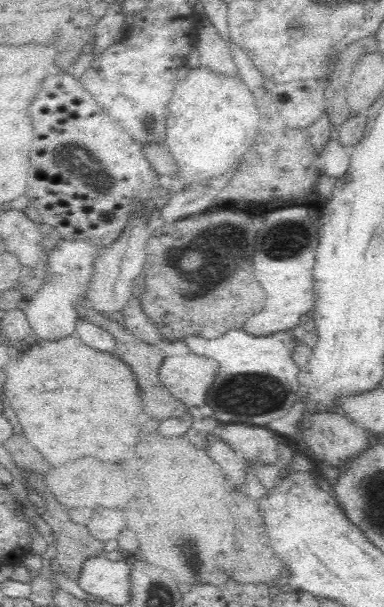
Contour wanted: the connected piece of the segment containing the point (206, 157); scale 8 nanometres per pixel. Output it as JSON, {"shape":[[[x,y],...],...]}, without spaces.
{"shape":[[[198,67],[198,69],[192,69],[190,73],[188,73],[188,77],[184,79],[184,81],[180,81],[178,83],[178,87],[176,87],[176,91],[174,91],[174,95],[172,95],[172,99],[170,99],[170,103],[168,103],[168,113],[166,113],[166,147],[168,147],[167,151],[172,156],[172,160],[176,162],[176,173],[174,175],[170,175],[168,178],[164,180],[164,184],[166,183],[166,188],[170,190],[170,193],[178,192],[180,190],[185,190],[190,186],[196,184],[206,184],[212,178],[217,178],[218,176],[224,176],[228,169],[232,169],[232,173],[234,173],[234,169],[238,167],[236,163],[240,163],[242,161],[244,153],[250,149],[250,145],[252,145],[252,141],[256,139],[258,136],[258,127],[260,127],[260,113],[258,113],[258,109],[256,109],[256,101],[254,101],[254,97],[252,97],[252,93],[250,93],[250,89],[242,81],[238,81],[238,79],[232,79],[232,77],[218,77],[218,75],[214,75],[214,73],[210,73],[208,69],[204,69],[204,67]]]}

